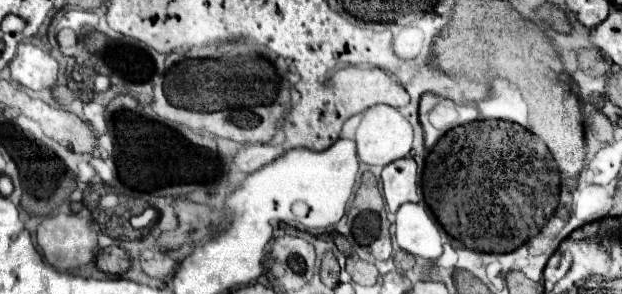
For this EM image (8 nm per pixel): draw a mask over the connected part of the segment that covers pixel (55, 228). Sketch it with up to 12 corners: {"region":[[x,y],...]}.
{"region":[[43,218],[37,244],[63,272],[91,264],[99,250],[89,218]]}

